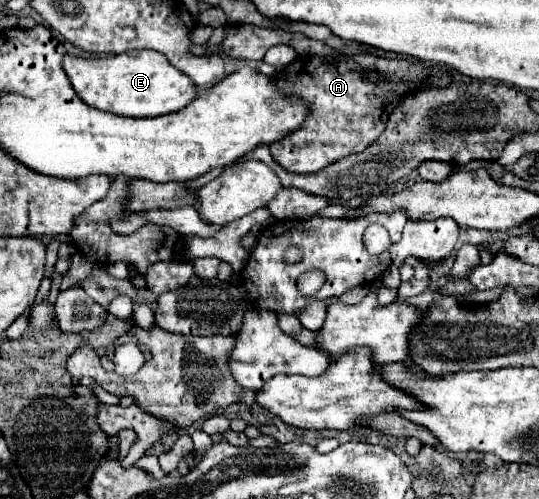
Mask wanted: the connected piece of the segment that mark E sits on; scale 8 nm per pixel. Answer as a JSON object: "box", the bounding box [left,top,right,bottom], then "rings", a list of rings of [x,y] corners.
{"box":[64,51,198,117],"rings":[[[128,51],[108,59],[80,59],[68,55],[64,69],[74,91],[86,105],[122,117],[160,117],[176,113],[198,95],[194,81],[186,79],[186,75],[172,67],[166,55],[158,51]]]}

